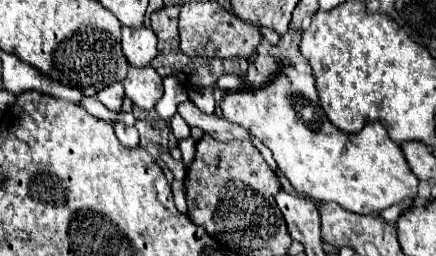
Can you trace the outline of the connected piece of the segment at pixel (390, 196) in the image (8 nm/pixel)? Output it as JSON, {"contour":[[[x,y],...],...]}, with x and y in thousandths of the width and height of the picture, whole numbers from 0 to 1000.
{"contour":[[[670,254],[647,262],[638,301],[601,348],[514,363],[505,426],[509,457],[564,496],[624,590],[638,660],[697,770],[766,785],[826,840],[867,840],[927,777],[959,770],[963,707],[940,668],[917,566],[862,473],[812,527],[771,512],[734,418],[716,285],[688,285]]]}

